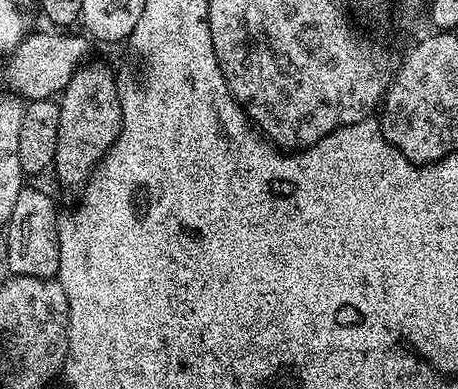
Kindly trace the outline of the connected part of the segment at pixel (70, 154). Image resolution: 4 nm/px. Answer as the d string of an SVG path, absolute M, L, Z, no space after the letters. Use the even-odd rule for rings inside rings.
M85 62L72 75L59 97L58 150L54 173L68 188L79 189L87 184L104 155L114 146L122 126L120 84L104 64Z

